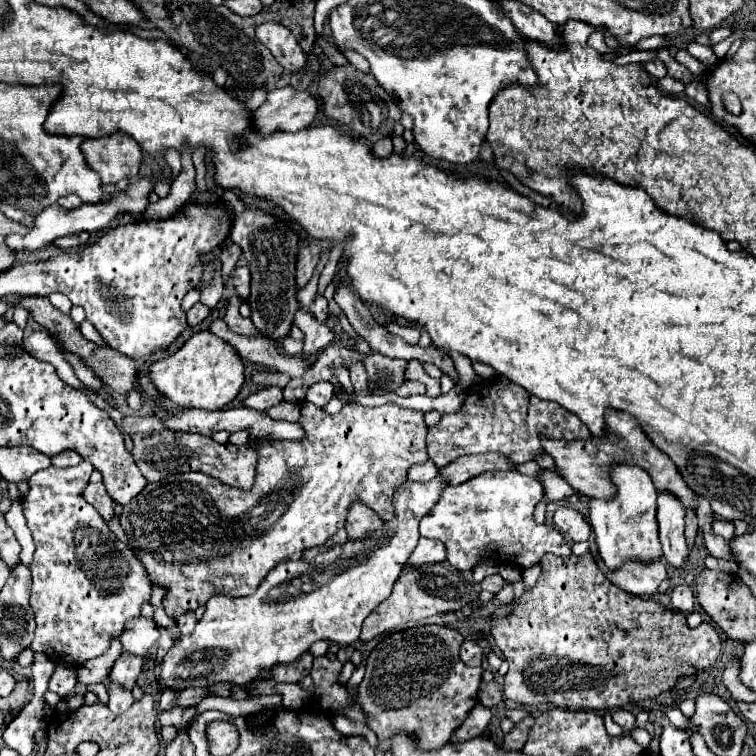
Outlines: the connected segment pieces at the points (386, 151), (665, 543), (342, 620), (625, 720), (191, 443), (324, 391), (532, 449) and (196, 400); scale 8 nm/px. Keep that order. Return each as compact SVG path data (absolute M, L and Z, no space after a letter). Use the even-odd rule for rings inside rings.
M385 136L379 140L373 145L372 151L377 157L387 157L387 155L390 155L393 151L392 137Z
M667 491L659 493L657 499L657 523L659 523L659 541L663 547L663 555L667 563L673 567L687 565L689 549L683 535L683 517L685 507L675 499L675 495L667 495Z
M433 477L427 483L403 483L395 495L395 517L385 521L381 531L375 531L365 541L347 541L345 545L335 545L333 549L321 553L321 559L315 561L287 561L279 563L279 567L270 571L259 585L255 595L249 597L229 597L229 595L213 595L205 605L205 613L199 619L195 631L191 635L181 635L169 653L161 661L159 683L167 689L187 689L187 687L211 687L217 683L235 683L245 685L263 669L271 669L275 663L293 663L299 655L307 653L309 647L319 639L329 639L339 645L351 645L359 639L363 619L389 597L393 583L403 571L409 555L417 547L419 541L419 521L431 511L431 507L439 501L439 495L447 483L441 477ZM305 574L305 593L300 577ZM268 583L282 586L282 594L278 588L269 589Z
M615 709L613 711L613 721L621 727L633 727L635 725L635 715L627 709Z
M131 415L123 419L123 431L133 441L133 459L147 481L163 481L175 473L201 471L211 477L221 479L227 485L249 489L255 477L255 447L251 445L231 445L231 443L215 443L211 437L187 433L187 431L171 431L165 429L163 423L155 417L139 417Z
M315 383L307 389L307 401L311 401L317 407L325 407L329 399L333 397L333 385L331 383Z
M493 377L489 381L475 383L465 397L461 411L443 415L441 421L427 433L427 451L437 467L451 463L453 459L469 453L505 453L515 463L527 463L527 457L543 453L539 435L549 439L587 439L587 425L563 409L555 401L543 401L523 387L511 383L507 377Z
M199 331L189 341L185 341L177 353L155 361L149 367L149 379L161 395L169 397L179 407L215 411L225 409L227 403L235 399L245 383L245 369L239 353L231 349L229 343L215 337L211 331Z

